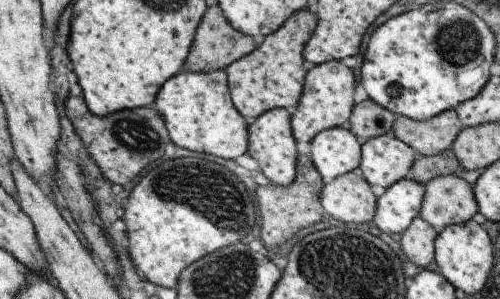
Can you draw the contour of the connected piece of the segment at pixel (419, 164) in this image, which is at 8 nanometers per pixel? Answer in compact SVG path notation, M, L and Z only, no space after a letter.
M452 150L430 156L420 156L414 161L409 177L420 184L426 185L428 181L444 175L454 175L460 162Z

